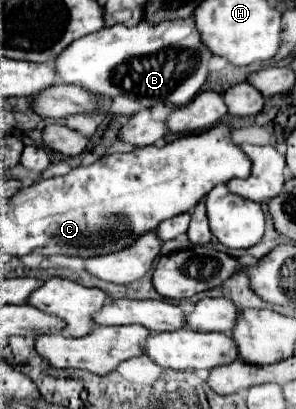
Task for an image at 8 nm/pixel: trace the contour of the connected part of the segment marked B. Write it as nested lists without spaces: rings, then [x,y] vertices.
[[[191,17],[163,21],[155,27],[141,21],[135,27],[103,27],[73,41],[59,53],[59,59],[55,59],[55,71],[61,83],[79,85],[97,97],[115,97],[123,93],[135,97],[147,109],[159,103],[183,107],[203,87],[211,57]]]

